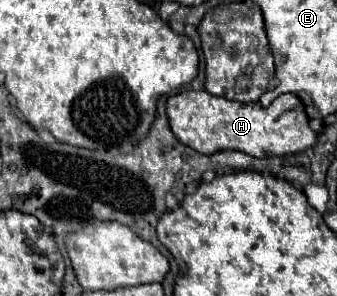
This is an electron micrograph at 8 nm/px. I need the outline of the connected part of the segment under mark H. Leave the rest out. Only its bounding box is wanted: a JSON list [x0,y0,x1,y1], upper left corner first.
[165,90,317,158]

